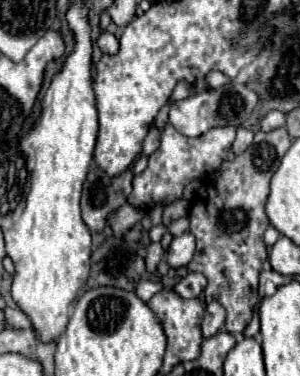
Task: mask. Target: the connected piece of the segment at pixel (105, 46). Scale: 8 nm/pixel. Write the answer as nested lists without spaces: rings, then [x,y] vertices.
[[[102,31],[96,43],[102,49],[102,53],[106,53],[106,55],[114,55],[118,51],[118,39],[110,31]]]

